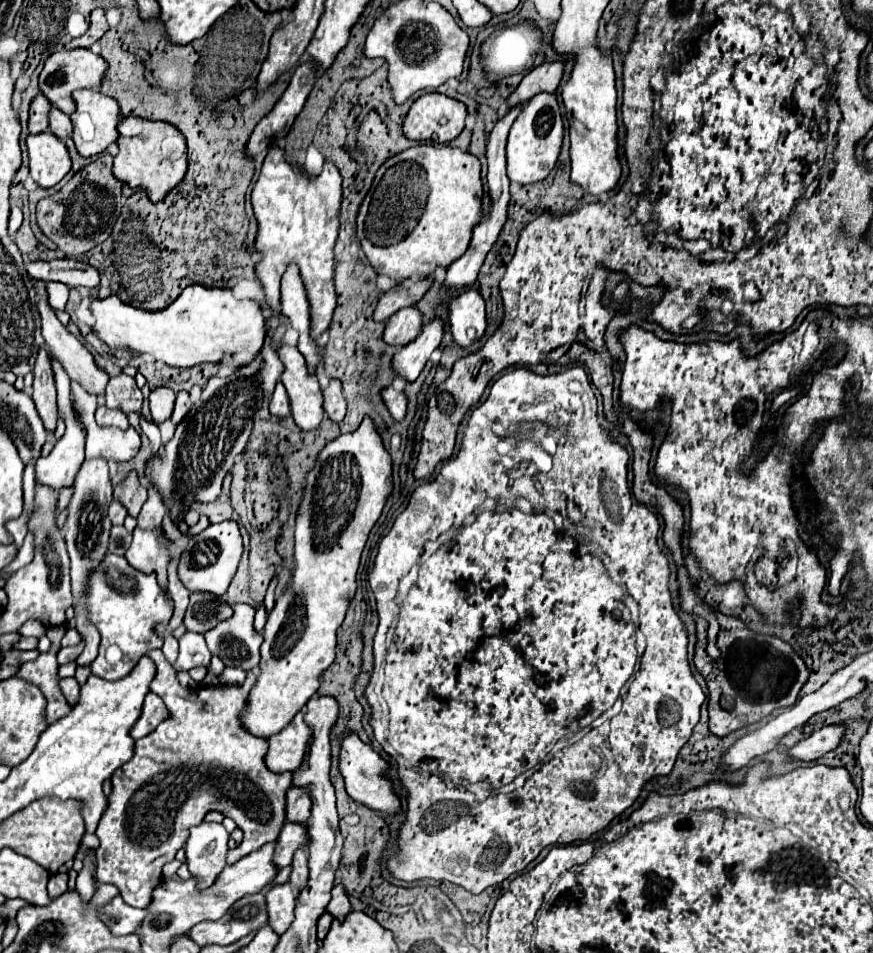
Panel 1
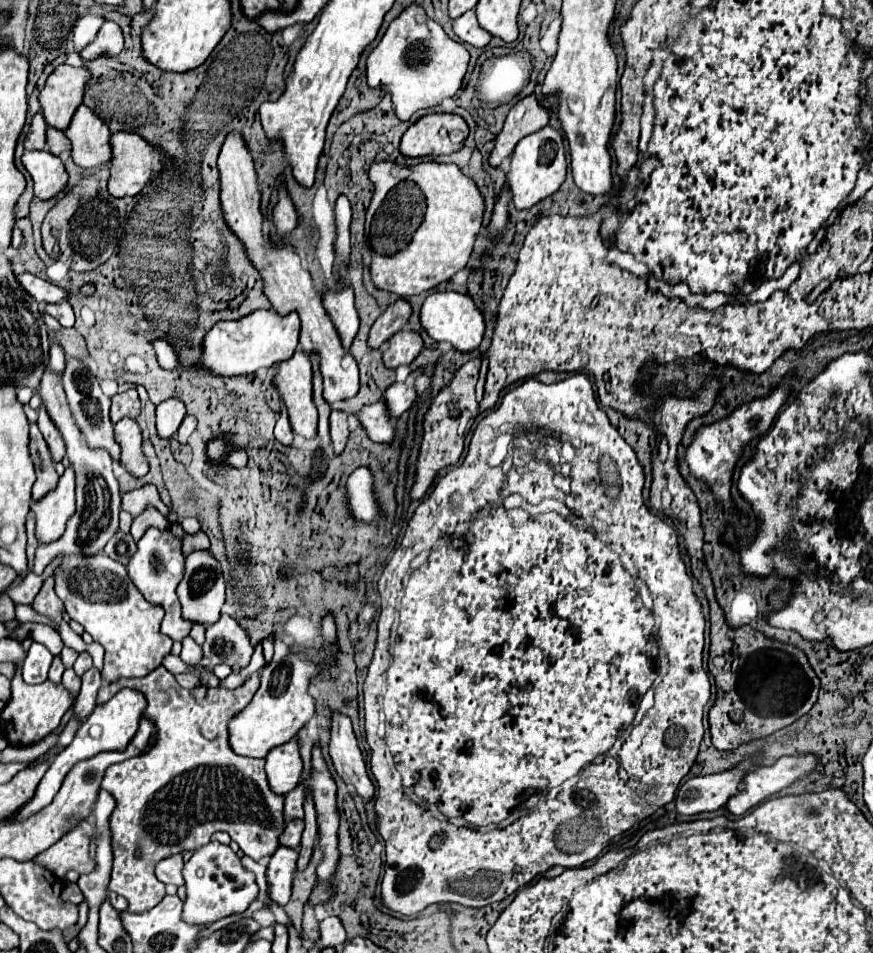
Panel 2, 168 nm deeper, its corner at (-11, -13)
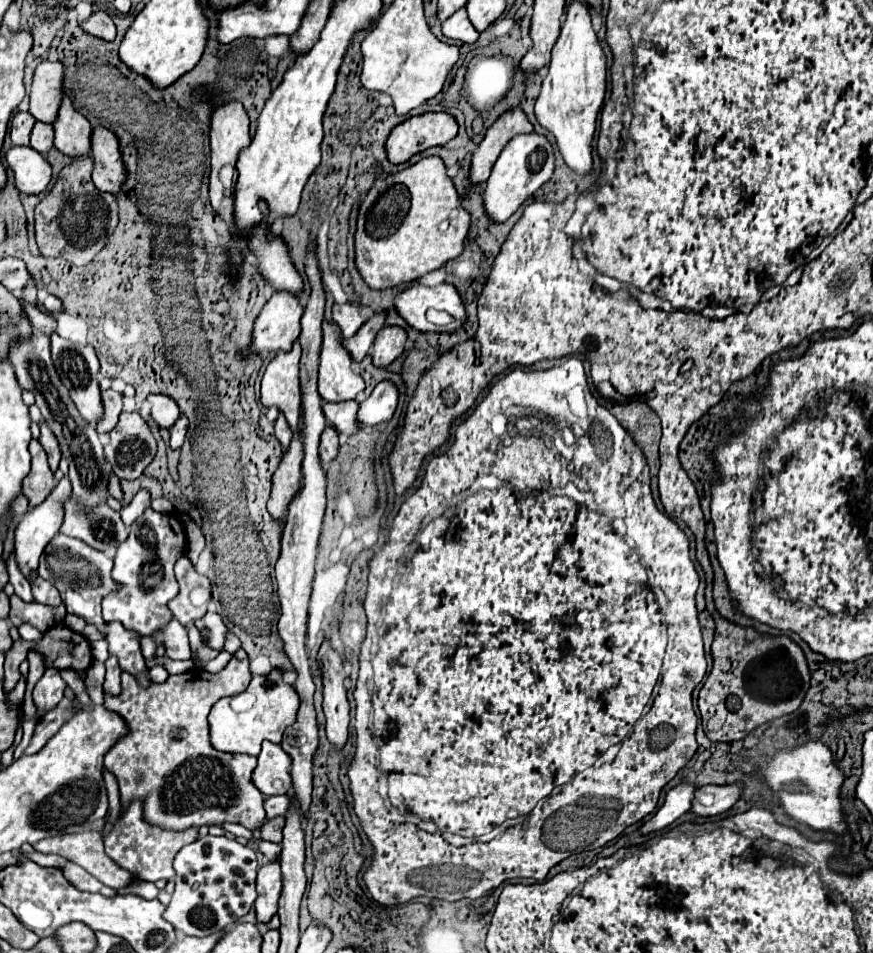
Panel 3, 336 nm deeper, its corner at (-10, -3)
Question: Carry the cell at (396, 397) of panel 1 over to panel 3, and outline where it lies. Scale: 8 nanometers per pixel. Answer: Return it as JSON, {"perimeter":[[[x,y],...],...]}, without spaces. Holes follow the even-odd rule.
{"perimeter":[[[342,401],[342,403],[322,403],[322,411],[326,417],[326,423],[334,427],[340,435],[352,435],[358,433],[358,401]]]}

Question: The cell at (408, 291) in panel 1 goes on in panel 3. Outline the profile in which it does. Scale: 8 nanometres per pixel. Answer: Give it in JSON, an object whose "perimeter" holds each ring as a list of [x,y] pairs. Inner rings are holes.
{"perimeter":[[[376,313],[376,315],[372,315],[372,317],[358,329],[358,333],[356,333],[354,337],[342,339],[342,347],[350,353],[350,357],[352,357],[354,361],[360,363],[360,361],[368,355],[368,351],[370,351],[370,347],[372,347],[372,343],[374,343],[376,333],[384,327],[384,317],[386,317],[386,313]]]}

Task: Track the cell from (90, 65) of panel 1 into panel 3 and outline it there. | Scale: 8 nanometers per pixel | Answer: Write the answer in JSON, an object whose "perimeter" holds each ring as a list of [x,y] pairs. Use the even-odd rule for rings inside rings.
{"perimeter":[[[44,61],[36,67],[30,87],[30,113],[36,121],[52,123],[58,115],[62,99],[62,77],[64,65],[60,61]]]}

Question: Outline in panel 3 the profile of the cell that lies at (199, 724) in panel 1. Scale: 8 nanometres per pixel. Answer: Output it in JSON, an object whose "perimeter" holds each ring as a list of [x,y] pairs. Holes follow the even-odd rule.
{"perimeter":[[[236,657],[216,675],[202,677],[202,669],[186,671],[182,675],[170,675],[162,685],[152,683],[148,689],[142,689],[130,673],[122,673],[122,693],[118,697],[106,695],[104,707],[122,715],[128,725],[128,733],[120,737],[114,747],[104,757],[104,767],[110,769],[120,785],[122,805],[128,805],[132,799],[144,801],[146,821],[166,829],[188,829],[202,825],[222,825],[222,823],[240,823],[246,829],[260,829],[264,821],[264,795],[252,785],[252,771],[256,767],[256,757],[250,755],[230,755],[218,753],[210,745],[208,731],[208,713],[212,705],[226,697],[242,693],[252,675],[248,669],[248,659],[238,661]]]}

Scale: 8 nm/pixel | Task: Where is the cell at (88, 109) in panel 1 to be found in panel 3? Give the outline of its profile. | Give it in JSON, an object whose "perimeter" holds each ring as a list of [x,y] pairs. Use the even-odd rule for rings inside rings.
{"perimeter":[[[68,97],[62,99],[58,117],[52,123],[54,127],[54,147],[68,155],[68,157],[80,157],[90,151],[90,135],[92,125],[86,121],[84,115],[80,115]]]}

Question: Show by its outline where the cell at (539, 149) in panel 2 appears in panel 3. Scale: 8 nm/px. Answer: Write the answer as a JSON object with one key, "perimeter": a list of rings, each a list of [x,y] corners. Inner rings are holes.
{"perimeter":[[[528,133],[514,137],[506,149],[500,153],[492,175],[486,181],[484,189],[484,211],[494,223],[504,223],[536,189],[540,189],[554,173],[554,153],[552,145],[546,141],[546,137]]]}

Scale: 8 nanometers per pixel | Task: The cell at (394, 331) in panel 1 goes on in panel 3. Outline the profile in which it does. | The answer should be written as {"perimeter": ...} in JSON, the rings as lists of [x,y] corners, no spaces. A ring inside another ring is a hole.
{"perimeter":[[[384,327],[374,339],[372,345],[372,363],[376,367],[388,367],[396,357],[404,353],[406,347],[406,331],[400,327]]]}

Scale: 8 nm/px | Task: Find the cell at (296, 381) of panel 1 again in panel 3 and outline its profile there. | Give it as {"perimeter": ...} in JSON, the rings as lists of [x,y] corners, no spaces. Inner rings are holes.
{"perimeter":[[[294,343],[288,353],[278,351],[264,371],[260,389],[262,405],[280,409],[292,431],[298,429],[300,419],[298,361],[300,361],[300,343]]]}

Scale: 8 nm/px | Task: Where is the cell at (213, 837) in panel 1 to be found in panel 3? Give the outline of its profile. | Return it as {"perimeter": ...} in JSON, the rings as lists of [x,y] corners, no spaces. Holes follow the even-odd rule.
{"perimeter":[[[212,835],[200,837],[176,853],[174,871],[176,887],[162,915],[184,935],[204,937],[218,933],[244,917],[256,901],[256,851],[236,839]]]}

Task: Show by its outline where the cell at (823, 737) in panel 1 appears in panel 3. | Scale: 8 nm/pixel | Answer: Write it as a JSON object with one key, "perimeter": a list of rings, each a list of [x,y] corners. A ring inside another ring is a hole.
{"perimeter":[[[704,785],[696,789],[690,813],[700,817],[712,817],[728,811],[740,797],[742,785]]]}

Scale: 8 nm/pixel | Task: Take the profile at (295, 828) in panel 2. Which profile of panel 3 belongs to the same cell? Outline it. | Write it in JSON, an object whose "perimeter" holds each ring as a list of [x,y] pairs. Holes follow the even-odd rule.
{"perimeter":[[[284,817],[268,819],[268,821],[260,827],[260,839],[262,839],[262,841],[280,843],[280,841],[282,841],[282,825],[284,825]]]}

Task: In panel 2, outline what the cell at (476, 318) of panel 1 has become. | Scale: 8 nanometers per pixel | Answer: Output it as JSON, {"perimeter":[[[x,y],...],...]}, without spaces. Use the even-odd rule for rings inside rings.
{"perimeter":[[[455,291],[429,295],[421,307],[421,325],[425,327],[429,337],[433,337],[435,341],[449,341],[457,351],[463,353],[477,349],[485,335],[485,317],[481,309],[473,303],[469,295],[461,295]]]}

